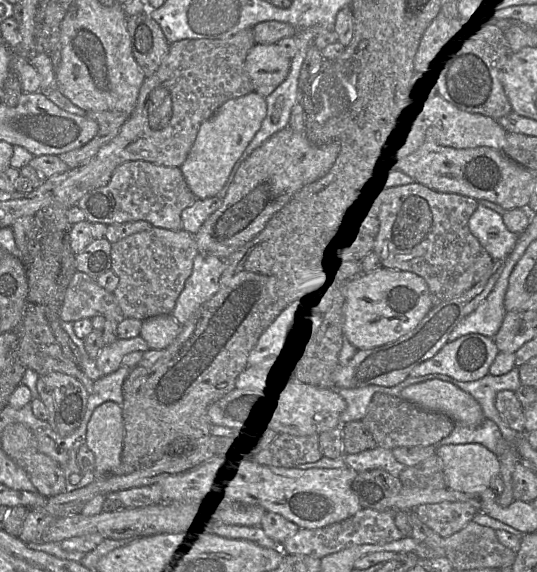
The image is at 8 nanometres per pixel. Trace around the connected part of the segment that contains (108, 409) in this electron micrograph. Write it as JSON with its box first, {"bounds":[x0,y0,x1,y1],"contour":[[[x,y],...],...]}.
{"bounds":[86,401,124,478],"contour":[[[107,401],[92,413],[87,425],[86,444],[95,457],[95,476],[105,478],[121,464],[124,439],[122,406]]]}

